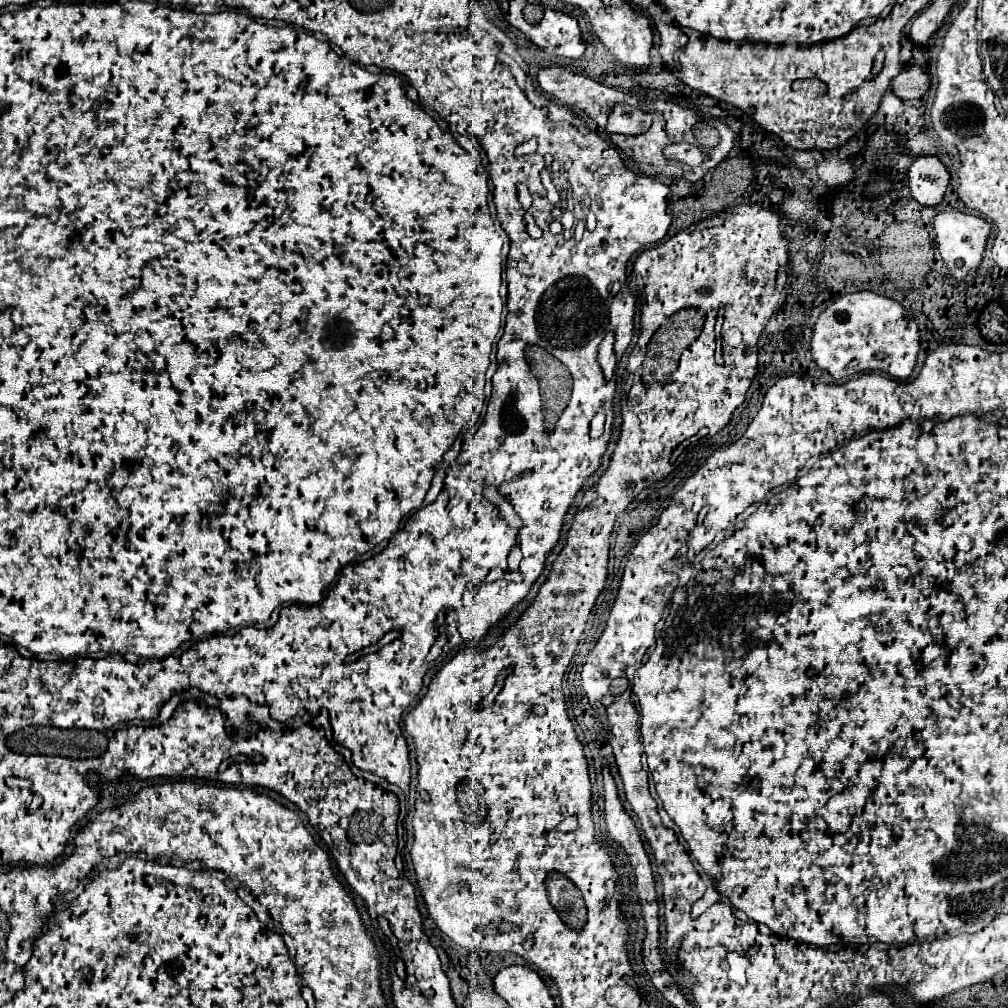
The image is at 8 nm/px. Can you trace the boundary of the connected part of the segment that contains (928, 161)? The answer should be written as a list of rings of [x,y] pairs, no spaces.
[[[918,157],[908,169],[908,187],[912,197],[926,207],[936,207],[944,201],[950,185],[950,173],[938,157]]]

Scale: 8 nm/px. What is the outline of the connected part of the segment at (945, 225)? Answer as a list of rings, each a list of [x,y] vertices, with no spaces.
[[[942,211],[934,219],[934,231],[936,231],[938,251],[940,251],[942,259],[944,259],[944,263],[948,265],[952,277],[958,279],[958,281],[964,281],[964,283],[972,281],[976,277],[976,273],[978,273],[980,263],[982,263],[986,241],[990,237],[992,225],[988,221],[984,221],[982,217],[976,217],[972,213],[964,213],[964,211]]]

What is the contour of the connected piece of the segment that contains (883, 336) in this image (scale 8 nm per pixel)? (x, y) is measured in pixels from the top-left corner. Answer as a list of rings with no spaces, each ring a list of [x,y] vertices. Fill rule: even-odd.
[[[870,291],[850,293],[834,301],[818,317],[812,337],[812,357],[836,381],[864,371],[884,371],[894,379],[908,379],[920,353],[918,323],[906,317],[896,301]]]

